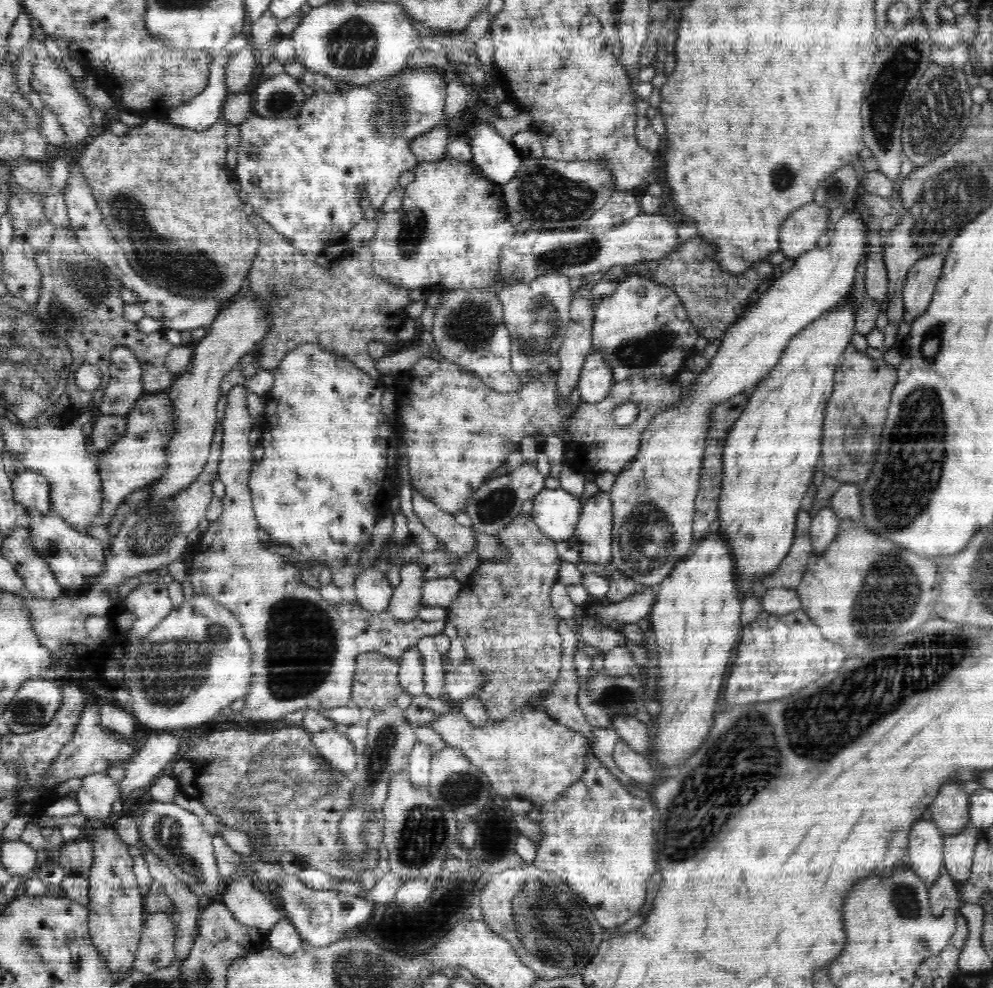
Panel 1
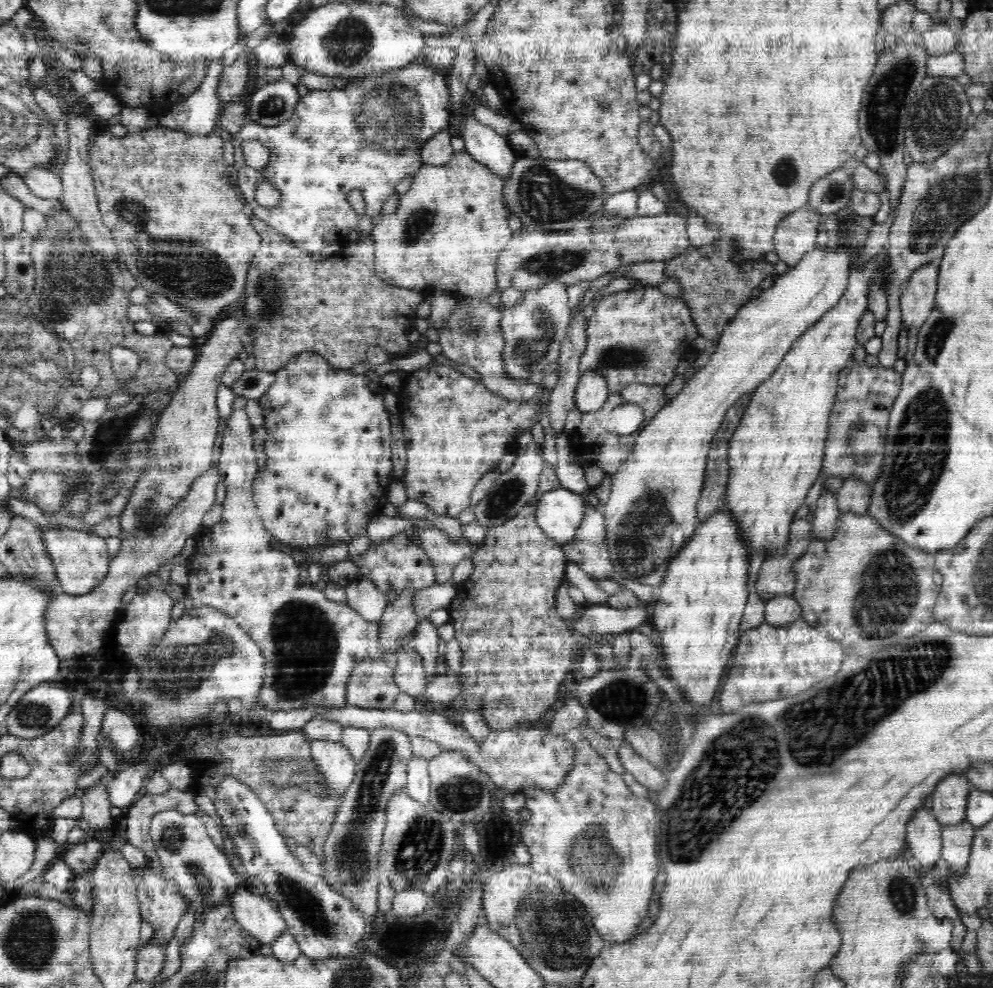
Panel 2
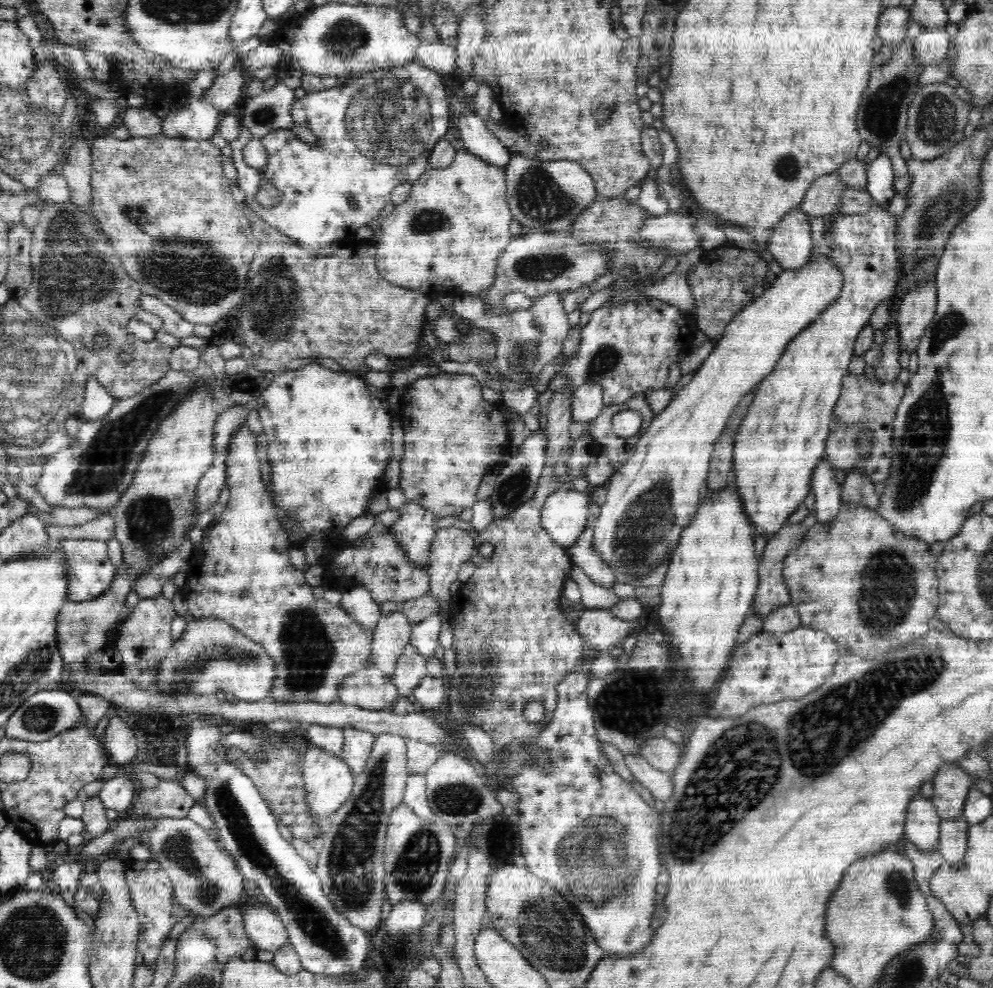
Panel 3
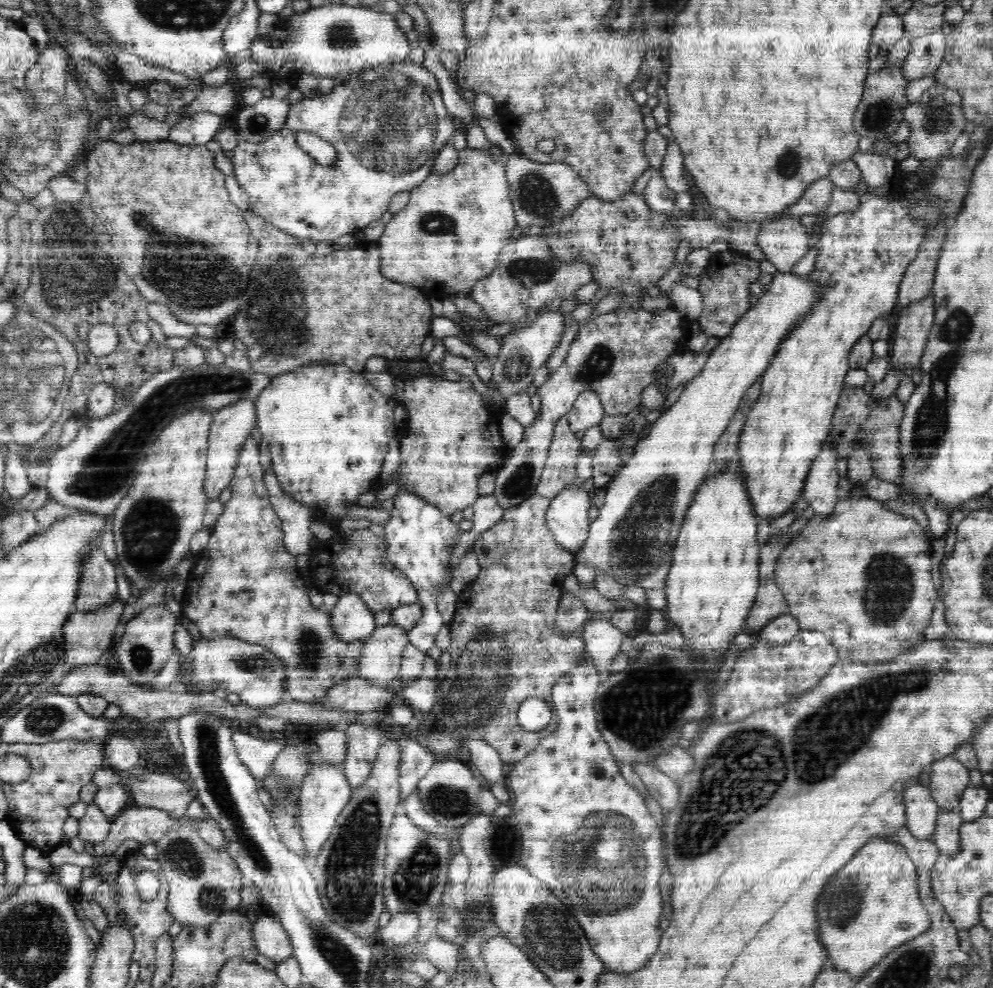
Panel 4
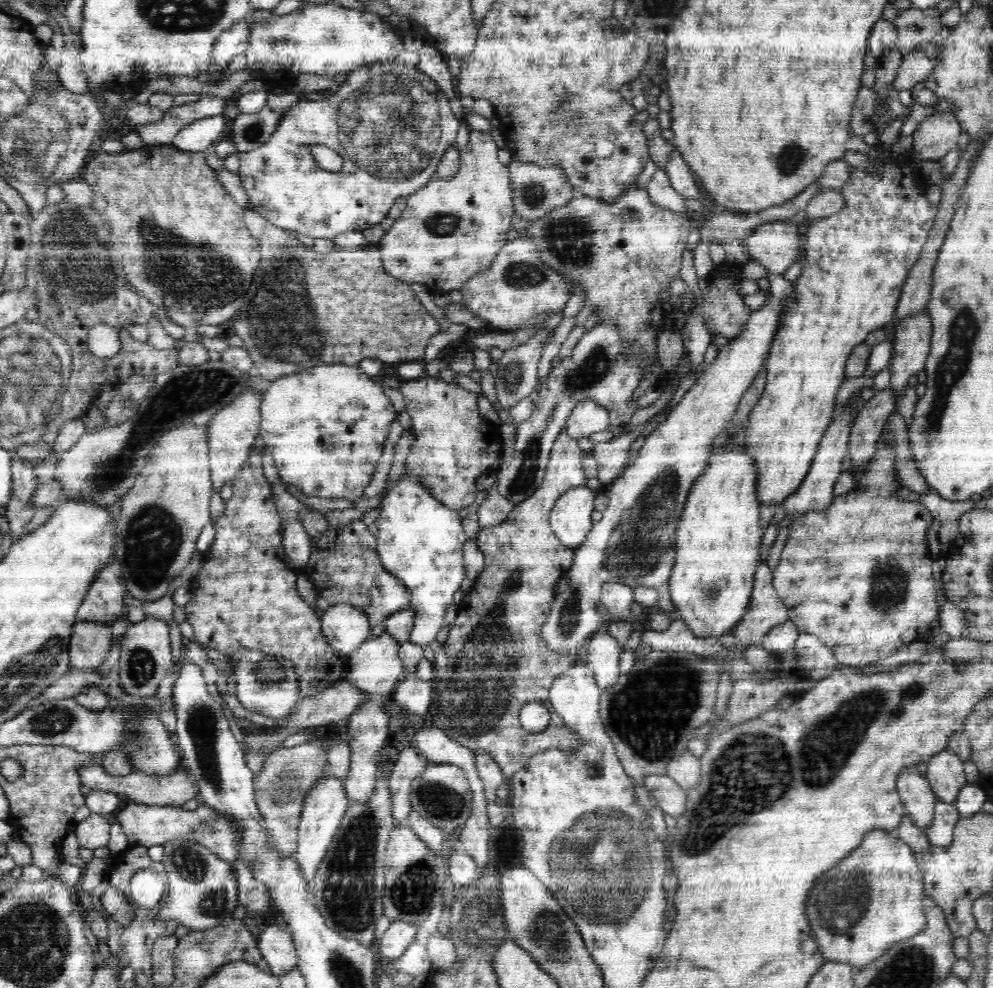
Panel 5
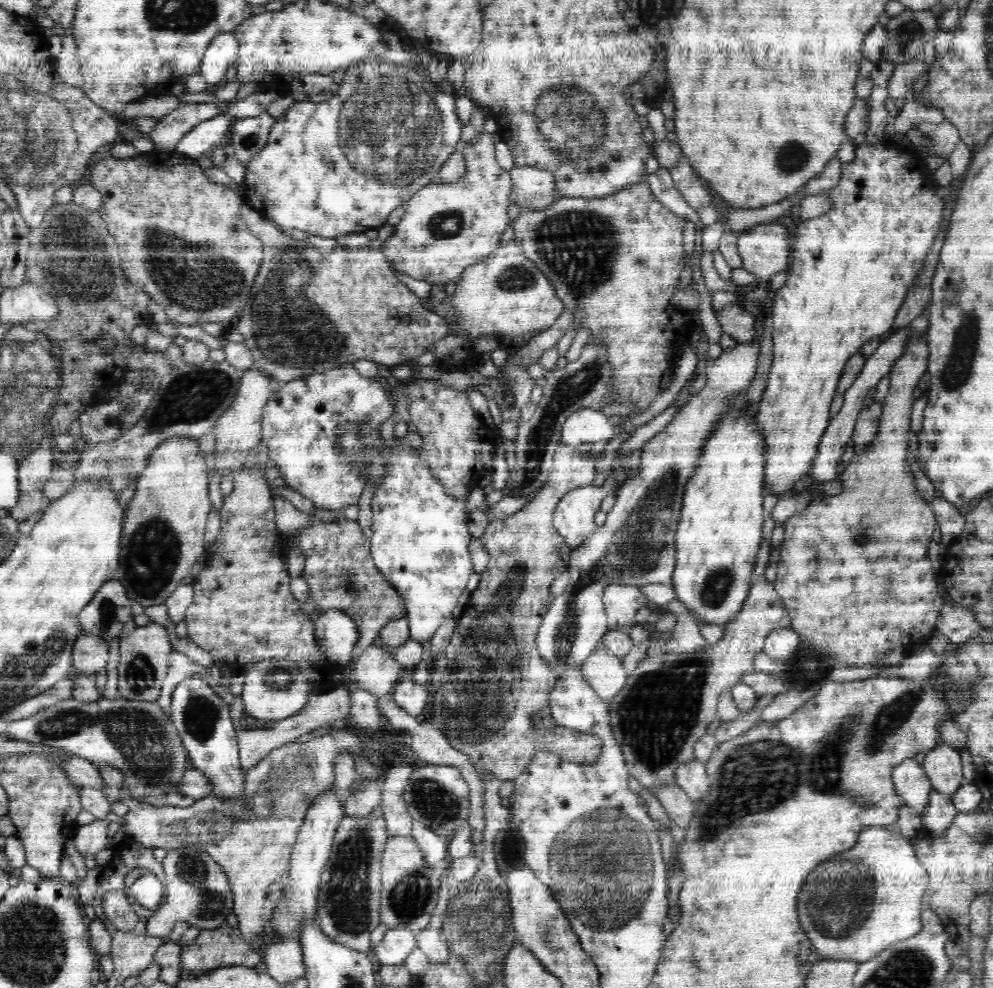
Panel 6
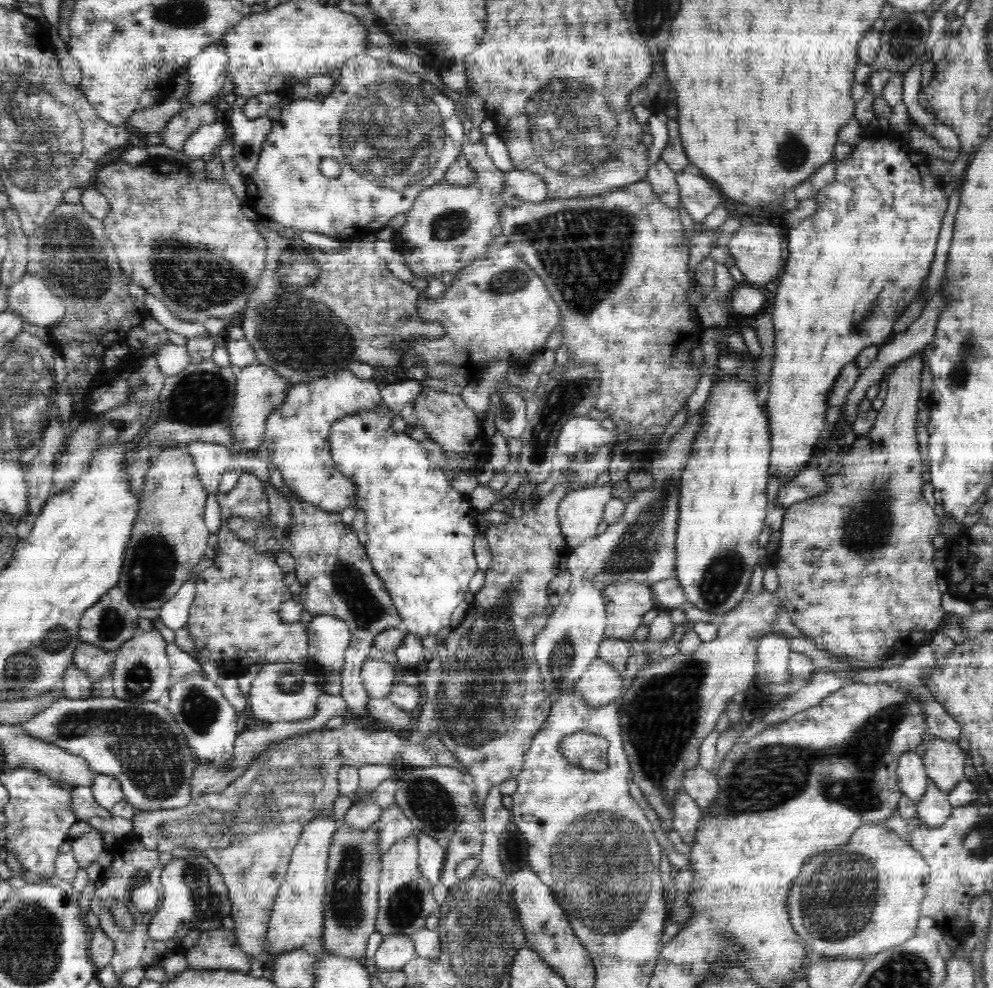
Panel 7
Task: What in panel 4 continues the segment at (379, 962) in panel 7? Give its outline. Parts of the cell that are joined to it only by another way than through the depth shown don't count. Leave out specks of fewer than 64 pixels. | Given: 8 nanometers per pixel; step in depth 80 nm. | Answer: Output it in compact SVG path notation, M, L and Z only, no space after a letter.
M414 912L393 914L387 925L379 931L384 946L390 950L400 948L400 946L406 947L420 928L419 917Z

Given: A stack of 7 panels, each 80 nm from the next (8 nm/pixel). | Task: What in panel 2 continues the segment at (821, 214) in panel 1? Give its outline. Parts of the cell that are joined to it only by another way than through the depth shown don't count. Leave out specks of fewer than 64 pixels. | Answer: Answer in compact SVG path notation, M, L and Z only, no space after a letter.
M804 206L786 215L781 220L773 236L773 250L778 254L780 262L785 262L789 267L796 266L806 252L816 249L818 226L824 224L821 216L822 214L814 212L812 208Z

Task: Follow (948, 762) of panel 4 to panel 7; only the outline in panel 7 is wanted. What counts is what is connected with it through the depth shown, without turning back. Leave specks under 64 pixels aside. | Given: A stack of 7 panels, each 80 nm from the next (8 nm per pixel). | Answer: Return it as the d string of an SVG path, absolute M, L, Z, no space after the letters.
M933 738L922 756L927 775L942 791L950 792L964 780L964 761L967 754L958 741Z

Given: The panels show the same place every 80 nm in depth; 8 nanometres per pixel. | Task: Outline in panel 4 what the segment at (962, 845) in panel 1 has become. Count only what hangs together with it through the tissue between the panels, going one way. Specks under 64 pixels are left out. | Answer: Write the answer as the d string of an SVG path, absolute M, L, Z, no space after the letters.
M939 809L932 841L940 854L953 855L959 851L961 847L959 828L964 821L959 810Z

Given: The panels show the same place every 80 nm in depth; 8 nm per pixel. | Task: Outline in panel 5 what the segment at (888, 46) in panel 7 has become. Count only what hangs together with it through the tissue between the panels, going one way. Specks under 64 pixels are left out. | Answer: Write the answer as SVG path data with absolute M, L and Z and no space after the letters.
M935 6L902 10L893 21L898 37L892 48L900 50L904 58L928 43L942 28L941 14Z

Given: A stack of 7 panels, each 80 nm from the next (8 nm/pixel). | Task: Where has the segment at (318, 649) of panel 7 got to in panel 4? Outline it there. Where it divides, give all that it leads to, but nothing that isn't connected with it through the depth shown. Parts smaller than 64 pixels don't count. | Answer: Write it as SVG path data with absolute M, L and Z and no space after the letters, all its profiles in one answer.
M357 595L342 596L331 611L331 629L338 640L366 640L376 630L374 614Z

